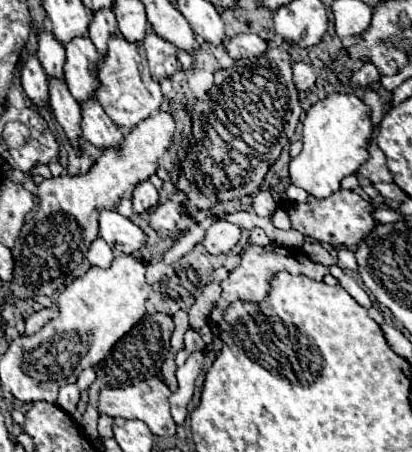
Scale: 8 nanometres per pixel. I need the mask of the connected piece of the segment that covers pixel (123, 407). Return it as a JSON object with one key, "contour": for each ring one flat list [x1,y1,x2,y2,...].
{"contour":[[150,378,144,382,138,382,134,386,128,388,106,388,100,392,100,412,108,414,112,418,120,416,120,418,128,418,128,420,142,420,146,422,146,426,158,434,158,436,174,436,176,434,176,424,170,416,170,408,168,408,168,398,170,398,170,390,164,384,164,380,160,378]]}

